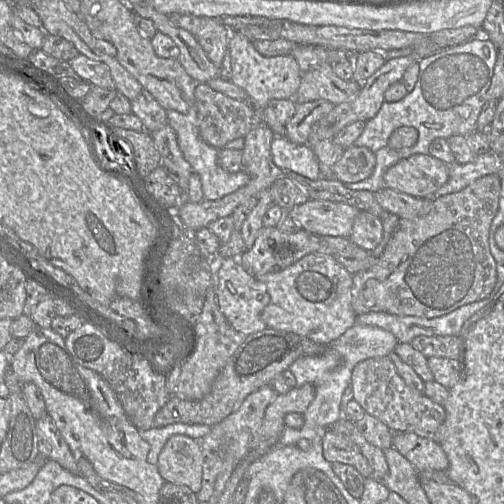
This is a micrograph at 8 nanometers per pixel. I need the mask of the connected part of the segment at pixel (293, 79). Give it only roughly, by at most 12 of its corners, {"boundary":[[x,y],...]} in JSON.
{"boundary":[[230,31],[230,80],[249,104],[294,99],[301,70],[291,55],[267,57]]}

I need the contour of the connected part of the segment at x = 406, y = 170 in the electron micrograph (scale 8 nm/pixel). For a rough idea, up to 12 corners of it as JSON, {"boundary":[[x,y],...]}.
{"boundary":[[414,154],[391,166],[384,187],[415,198],[434,198],[448,165]]}

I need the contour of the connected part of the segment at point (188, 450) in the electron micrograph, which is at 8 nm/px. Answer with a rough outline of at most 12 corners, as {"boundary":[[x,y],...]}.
{"boundary":[[176,434],[156,466],[165,482],[198,493],[206,452]]}

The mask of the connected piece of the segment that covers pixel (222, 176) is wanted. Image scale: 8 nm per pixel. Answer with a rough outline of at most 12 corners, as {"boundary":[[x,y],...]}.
{"boundary":[[196,105],[166,111],[179,148],[200,176],[204,200],[245,186],[249,175],[217,163],[219,149],[199,135]]}

